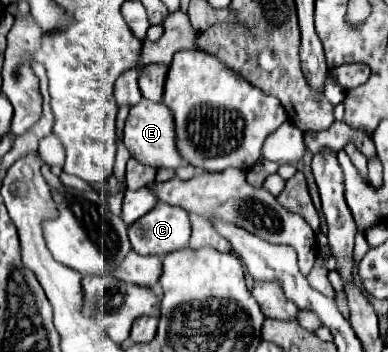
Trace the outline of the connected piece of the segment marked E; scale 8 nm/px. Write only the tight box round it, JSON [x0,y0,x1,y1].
[124,98,182,168]

